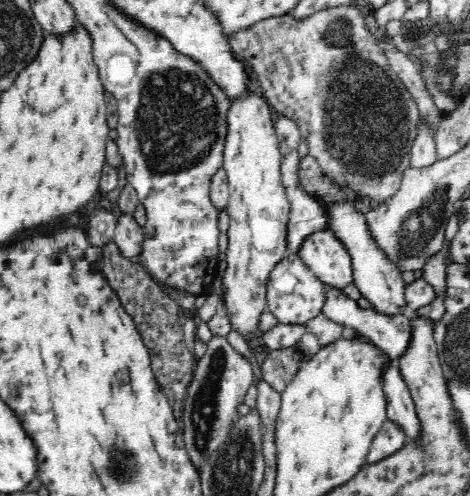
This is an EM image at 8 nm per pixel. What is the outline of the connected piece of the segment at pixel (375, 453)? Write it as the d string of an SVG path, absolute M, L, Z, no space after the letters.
M390 419L384 422L380 432L372 439L362 468L377 464L381 460L396 454L407 442L402 429Z

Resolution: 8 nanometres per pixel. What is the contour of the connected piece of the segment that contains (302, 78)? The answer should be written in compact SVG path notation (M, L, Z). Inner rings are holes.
M336 6L336 8L321 10L301 19L290 13L279 17L266 18L266 20L256 22L250 28L234 34L234 37L230 38L229 47L238 60L248 62L252 66L252 72L256 74L256 80L260 82L260 88L262 88L263 96L267 102L282 116L290 118L298 127L301 139L304 139L306 146L309 148L309 154L315 158L324 175L328 175L336 183L353 190L355 193L372 195L376 199L374 206L384 202L398 190L402 173L410 165L411 142L415 138L416 132L418 132L418 105L409 90L397 77L397 74L389 67L386 57L381 54L380 49L375 44L374 36L370 34L364 24L364 13L358 7Z

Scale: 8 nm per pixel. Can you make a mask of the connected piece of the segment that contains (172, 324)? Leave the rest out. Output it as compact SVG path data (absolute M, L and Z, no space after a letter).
M113 240L100 247L103 252L101 269L135 322L139 336L150 353L151 368L161 392L168 398L170 407L180 413L188 385L193 380L196 357L187 348L183 327L178 323L178 301L166 294L136 259L122 255L120 247Z

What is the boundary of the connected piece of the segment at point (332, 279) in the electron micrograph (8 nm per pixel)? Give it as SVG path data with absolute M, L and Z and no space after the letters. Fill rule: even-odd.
M332 229L306 235L296 253L324 284L342 288L353 284L352 256Z

